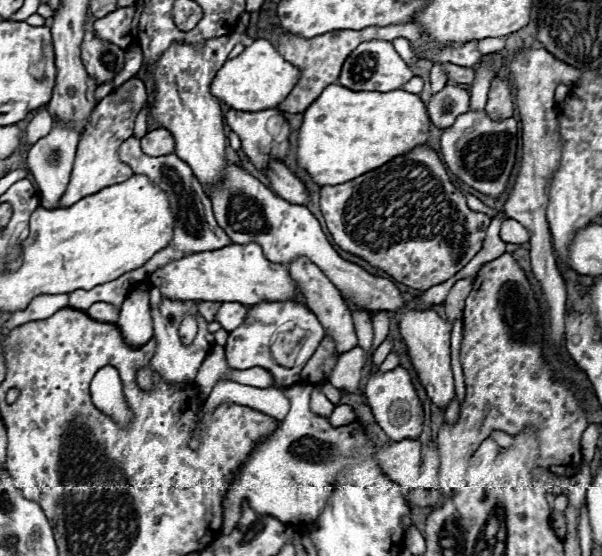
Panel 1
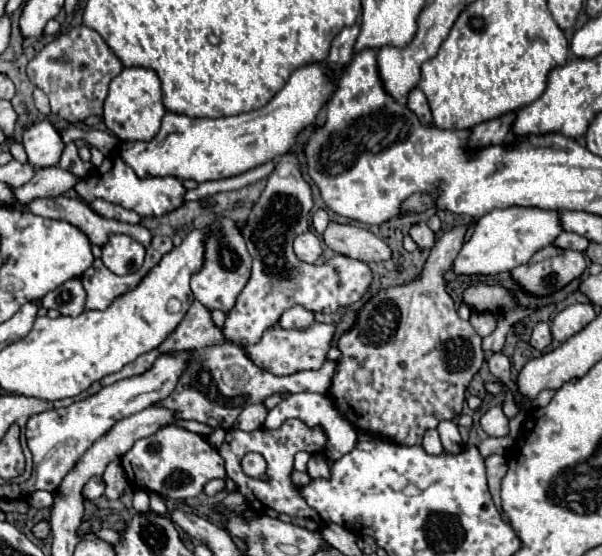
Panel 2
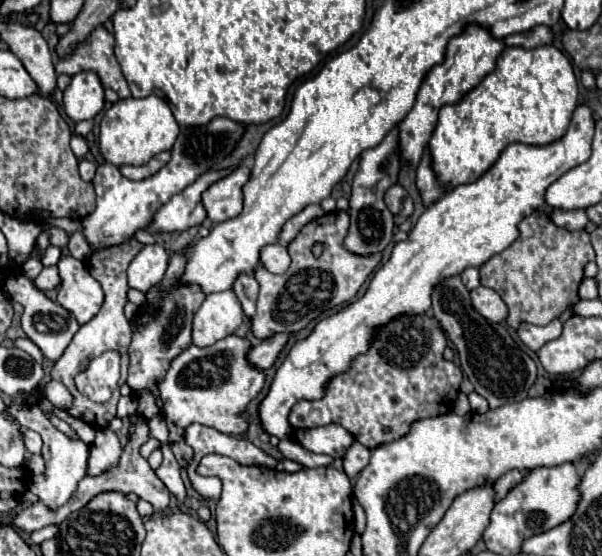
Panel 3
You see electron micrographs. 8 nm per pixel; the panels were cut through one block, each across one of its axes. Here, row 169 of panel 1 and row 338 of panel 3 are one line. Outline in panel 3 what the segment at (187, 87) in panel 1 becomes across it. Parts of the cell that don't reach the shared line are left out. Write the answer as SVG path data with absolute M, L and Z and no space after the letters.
M232 290L208 294L192 320L192 344L212 346L230 336L242 324L244 312Z

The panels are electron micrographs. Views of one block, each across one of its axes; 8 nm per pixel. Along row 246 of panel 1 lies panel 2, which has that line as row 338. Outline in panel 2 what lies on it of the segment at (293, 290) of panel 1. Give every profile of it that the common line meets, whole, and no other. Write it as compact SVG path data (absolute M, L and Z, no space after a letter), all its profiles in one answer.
M292 152L280 156L274 172L268 178L266 190L252 206L250 216L242 228L242 236L246 240L254 264L248 284L238 294L234 308L226 314L222 336L228 342L240 348L256 344L262 338L264 330L274 328L282 312L288 310L290 306L298 304L310 312L332 314L338 312L340 308L358 302L366 294L374 276L366 262L338 254L326 260L322 266L316 266L296 258L292 250L294 232L306 232L310 228L308 226L310 208L312 208L310 184L306 184L306 180L302 178L296 156Z

